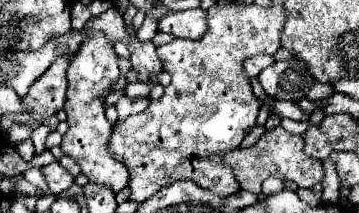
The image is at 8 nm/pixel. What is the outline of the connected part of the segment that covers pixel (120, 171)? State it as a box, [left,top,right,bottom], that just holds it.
[61,32,129,192]

